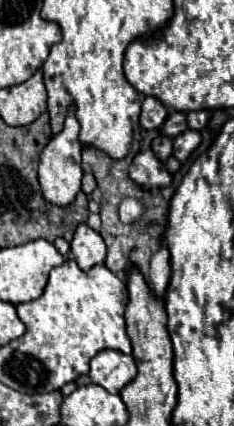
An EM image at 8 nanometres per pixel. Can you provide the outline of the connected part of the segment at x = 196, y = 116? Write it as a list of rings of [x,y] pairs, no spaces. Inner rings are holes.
[[[195,110],[187,114],[187,122],[191,130],[203,130],[209,123],[210,115],[207,110]]]

